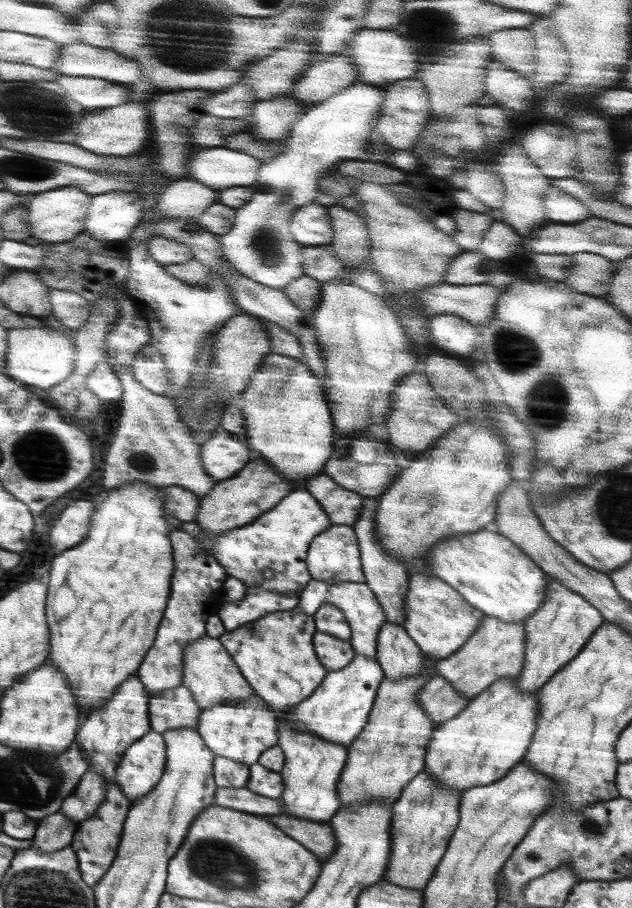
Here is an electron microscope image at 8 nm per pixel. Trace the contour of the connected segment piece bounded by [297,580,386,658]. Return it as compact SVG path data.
M312 580L307 588L299 595L297 608L303 614L312 616L321 610L322 606L331 605L338 607L343 612L351 628L351 646L356 654L368 655L376 658L379 631L386 625L386 612L380 607L379 599L374 591L365 582L327 583L321 580Z

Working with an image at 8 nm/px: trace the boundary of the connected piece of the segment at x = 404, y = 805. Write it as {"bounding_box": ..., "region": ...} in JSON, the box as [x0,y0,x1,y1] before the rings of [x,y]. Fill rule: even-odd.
{"bounding_box":[383,768,462,892],"region":[[[426,768],[403,789],[402,796],[394,804],[394,824],[391,825],[394,844],[383,880],[409,890],[423,892],[427,889],[459,826],[461,800],[462,792],[442,785]]]}

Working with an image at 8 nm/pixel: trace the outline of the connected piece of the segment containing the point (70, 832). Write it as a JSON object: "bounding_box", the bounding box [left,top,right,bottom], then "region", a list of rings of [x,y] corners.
{"bounding_box":[31,810,79,853],"region":[[[62,810],[52,814],[39,823],[31,848],[51,853],[70,847],[76,840],[79,825]]]}

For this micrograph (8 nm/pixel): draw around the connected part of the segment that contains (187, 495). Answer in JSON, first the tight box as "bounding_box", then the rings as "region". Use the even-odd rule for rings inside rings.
{"bounding_box":[162,486,202,522],"region":[[[182,486],[162,487],[166,495],[167,513],[182,522],[194,522],[198,518],[198,510],[202,504],[201,497]]]}

